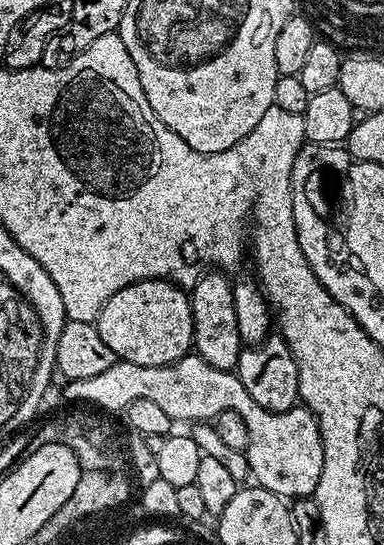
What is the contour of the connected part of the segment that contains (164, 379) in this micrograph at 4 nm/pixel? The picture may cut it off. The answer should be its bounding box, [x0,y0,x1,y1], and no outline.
[66,355,324,499]

